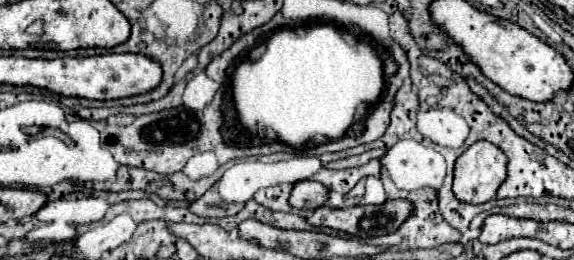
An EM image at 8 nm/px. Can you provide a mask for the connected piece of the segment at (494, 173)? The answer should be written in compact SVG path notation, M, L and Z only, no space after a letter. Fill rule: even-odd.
M484 140L474 142L462 156L458 156L454 164L454 182L452 182L454 196L460 202L468 202L468 204L484 204L492 200L500 184L506 180L506 164L508 164L508 158L498 146Z

